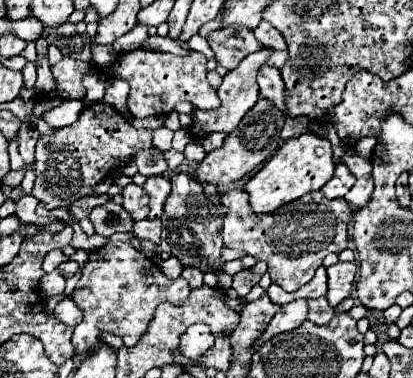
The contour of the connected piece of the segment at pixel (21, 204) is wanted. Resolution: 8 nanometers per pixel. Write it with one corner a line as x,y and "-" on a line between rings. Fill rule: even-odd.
24,195
16,201
16,215
24,221
24,223
34,223
34,225
44,225
46,221
42,217
36,215
34,211
34,197
32,195

